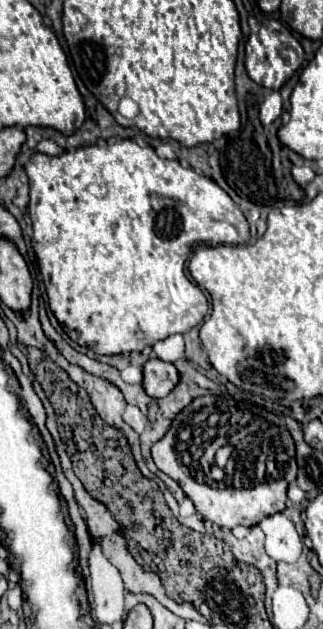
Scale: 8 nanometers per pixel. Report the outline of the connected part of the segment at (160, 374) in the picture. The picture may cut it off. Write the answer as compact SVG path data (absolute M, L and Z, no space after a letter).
M149 359L143 367L143 389L149 397L165 397L179 381L179 373L173 363L161 359Z

